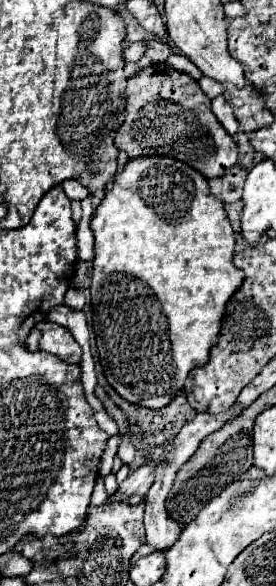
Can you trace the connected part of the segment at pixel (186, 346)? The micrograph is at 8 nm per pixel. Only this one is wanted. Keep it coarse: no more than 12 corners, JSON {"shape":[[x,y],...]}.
{"shape":[[135,158],[91,230],[109,386],[205,366],[245,274],[207,180]]}

